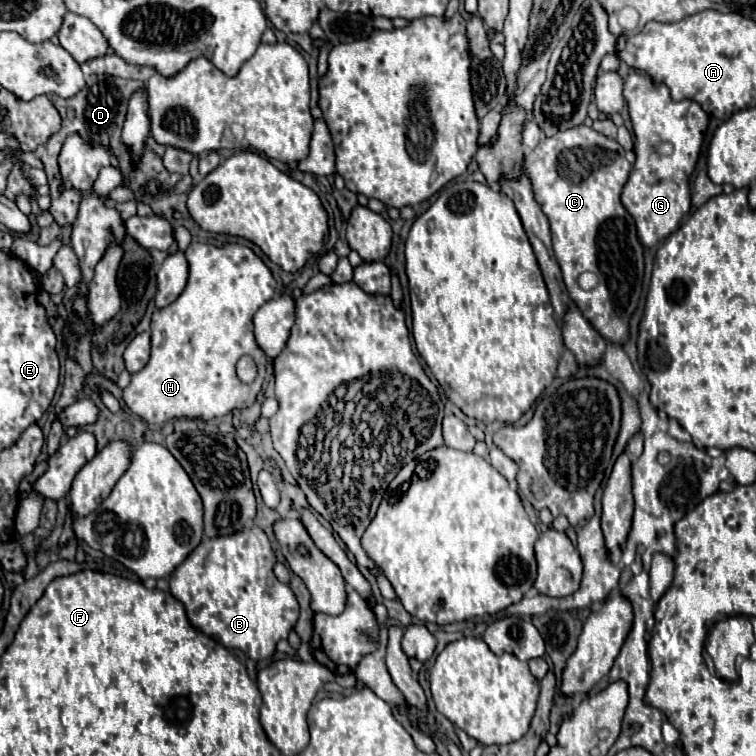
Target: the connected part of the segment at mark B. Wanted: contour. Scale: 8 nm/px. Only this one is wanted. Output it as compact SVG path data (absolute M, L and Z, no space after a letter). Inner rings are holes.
M251 527L249 531L241 531L237 535L205 539L169 575L171 595L185 605L187 617L193 623L193 627L197 627L209 637L215 637L229 649L243 651L253 661L263 661L263 659L269 659L277 651L277 643L281 639L287 639L289 631L295 627L297 617L299 617L299 603L293 591L289 589L289 585L281 583L273 575L275 561L277 559L273 555L269 539L259 527Z

